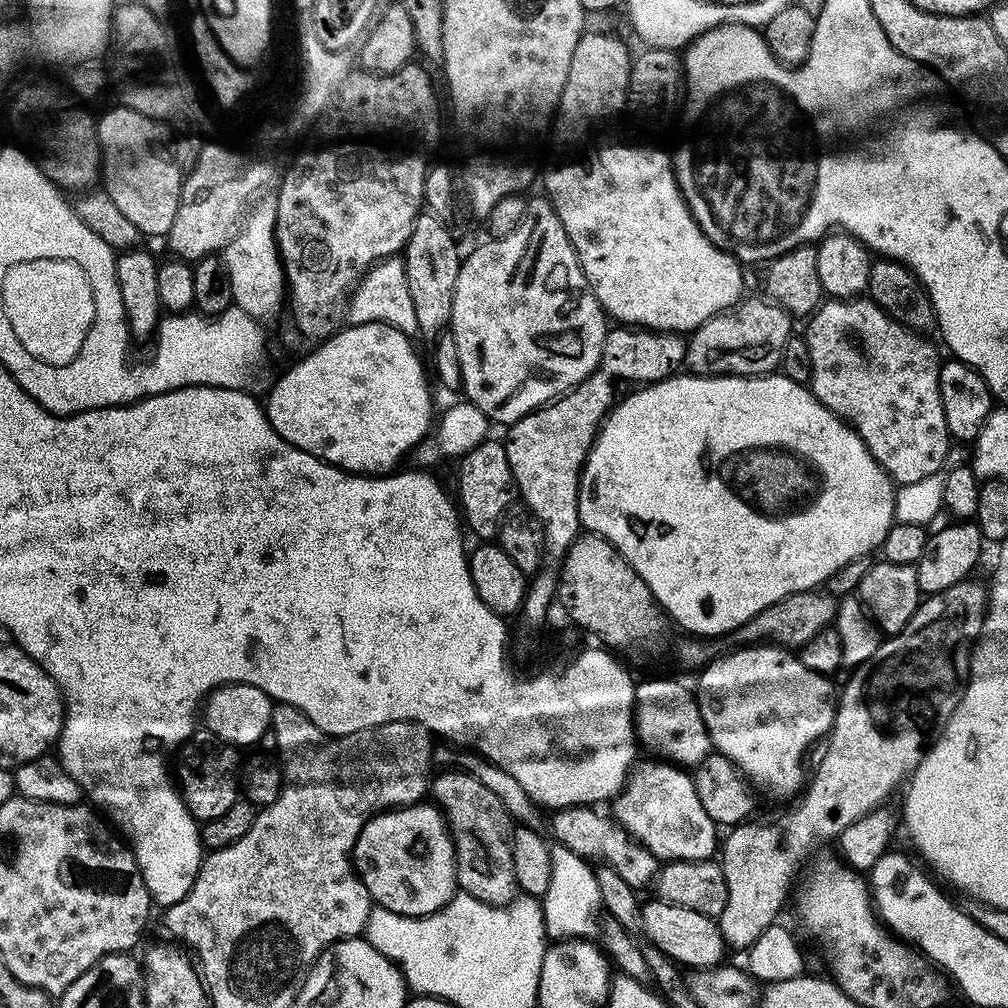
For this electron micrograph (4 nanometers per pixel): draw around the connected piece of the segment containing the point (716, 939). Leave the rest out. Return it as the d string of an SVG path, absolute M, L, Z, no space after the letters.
M657 899L656 904L645 903L641 907L644 936L658 950L662 950L677 965L693 968L714 968L725 959L726 945L720 925L715 919L706 914L698 914L698 910L686 910L686 906L670 904L666 900Z

